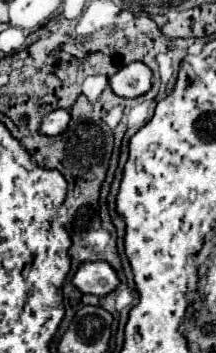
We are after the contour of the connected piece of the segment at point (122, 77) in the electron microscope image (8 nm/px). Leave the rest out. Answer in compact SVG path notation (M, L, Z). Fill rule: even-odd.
M132 62L132 64L120 68L110 78L110 88L116 96L136 98L136 96L142 96L150 90L150 82L152 82L150 68L142 62Z

